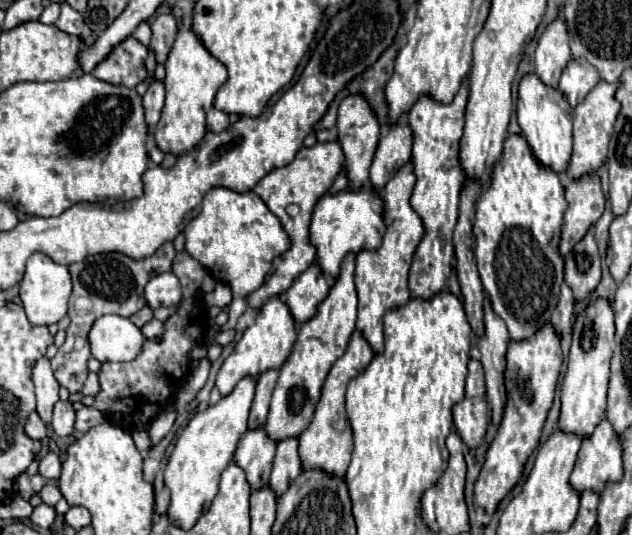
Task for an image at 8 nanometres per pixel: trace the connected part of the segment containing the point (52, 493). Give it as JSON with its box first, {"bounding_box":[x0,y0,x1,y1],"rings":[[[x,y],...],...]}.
{"bounding_box":[39,485,63,505],"rings":[[[45,485],[45,487],[39,491],[39,495],[41,495],[43,503],[47,503],[47,505],[57,505],[57,501],[63,497],[61,491],[59,491],[57,487],[53,487],[53,485]]]}

